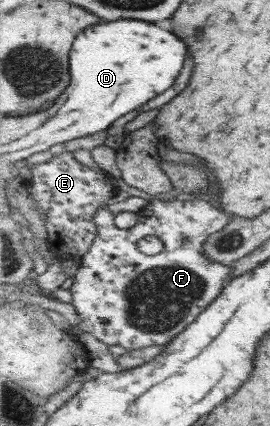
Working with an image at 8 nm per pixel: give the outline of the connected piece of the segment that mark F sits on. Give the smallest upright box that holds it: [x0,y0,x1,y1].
[70,197,234,350]

